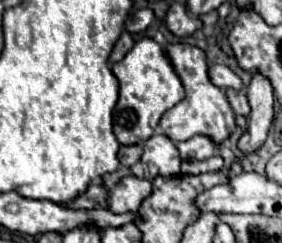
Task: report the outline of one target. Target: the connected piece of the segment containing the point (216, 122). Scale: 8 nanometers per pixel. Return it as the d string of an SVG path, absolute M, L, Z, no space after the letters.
M167 44L165 46L165 52L177 72L177 76L181 78L183 82L183 88L185 88L185 98L173 106L171 110L167 110L159 122L161 130L165 132L167 138L171 138L173 142L183 142L187 138L193 138L193 136L207 136L207 138L213 138L215 144L221 144L223 140L227 140L237 124L235 124L235 114L227 102L227 96L221 88L213 86L209 76L207 76L207 60L205 60L205 52L201 48L195 48L195 46L189 46L189 44Z

